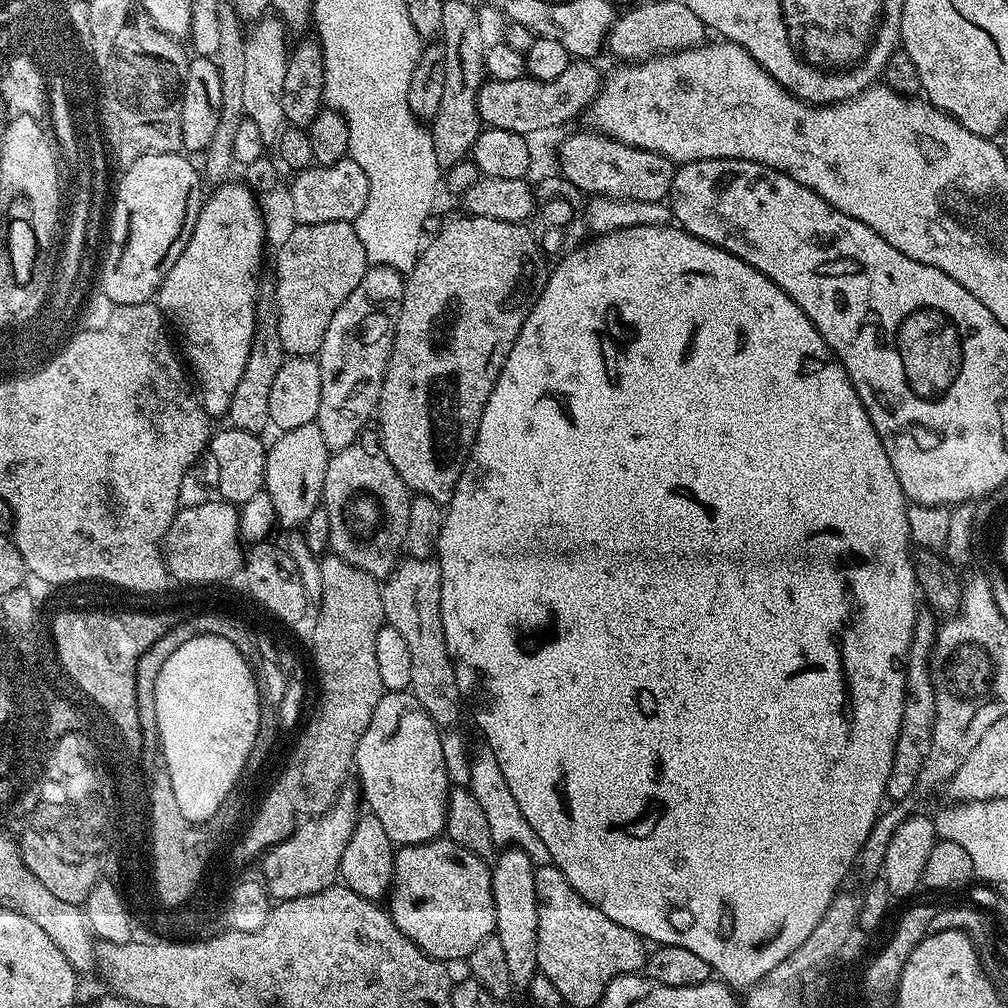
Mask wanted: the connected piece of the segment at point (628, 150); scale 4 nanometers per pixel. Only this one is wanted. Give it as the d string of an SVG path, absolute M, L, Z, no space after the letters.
M587 130L588 132L576 132L563 137L563 143L559 147L559 175L571 182L577 193L588 192L589 197L606 196L614 199L632 199L644 201L665 201L672 190L672 183L676 177L677 165L673 164L662 154L654 154L650 150L635 148L629 144L618 142L614 138L604 135L603 132Z

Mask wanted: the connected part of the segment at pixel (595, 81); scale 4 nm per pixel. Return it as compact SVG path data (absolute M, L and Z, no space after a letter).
M573 59L562 70L562 74L553 80L534 80L525 78L514 82L502 82L491 78L485 79L477 96L477 108L481 121L487 127L514 130L525 136L528 131L560 128L567 120L576 115L587 113L588 107L600 92L602 72L595 68L592 60Z

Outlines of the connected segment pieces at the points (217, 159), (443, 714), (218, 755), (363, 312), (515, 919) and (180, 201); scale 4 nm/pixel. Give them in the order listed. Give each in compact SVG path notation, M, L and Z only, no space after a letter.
M219 3L218 10L218 49L212 52L210 59L215 64L218 70L220 79L222 79L222 106L219 108L219 118L217 129L214 130L214 137L211 139L211 144L204 153L204 174L212 180L211 183L218 184L225 181L230 168L234 166L233 146L235 139L235 131L241 125L244 115L243 105L243 70L245 57L244 46L244 28L237 17L234 7L231 3Z
M404 558L397 563L396 568L392 571L392 575L387 577L383 581L382 591L384 597L382 598L382 606L384 607L384 618L387 627L398 630L398 634L402 634L402 638L406 638L406 646L410 646L410 682L412 687L410 689L413 696L418 698L418 702L426 710L426 714L430 714L430 718L441 729L451 729L456 719L460 716L460 704L462 705L462 697L460 694L460 687L458 686L458 678L456 677L456 671L452 665L452 655L448 652L446 646L446 634L442 630L442 586L440 585L440 566L435 559L431 560L413 560L411 558Z
M195 636L190 638L190 642L185 642L170 658L166 658L166 666L162 666L162 672L158 676L156 689L154 690L154 703L157 707L158 734L160 735L160 748L163 752L165 766L168 769L170 785L173 786L173 794L178 802L178 810L194 824L202 824L213 819L212 816L217 811L223 809L223 800L236 787L240 780L240 775L245 775L247 758L254 746L255 736L259 728L259 690L256 688L256 680L252 676L252 667L242 658L230 640L225 636Z
M369 267L362 282L350 290L350 298L346 298L346 302L334 310L334 318L330 318L326 338L322 338L318 353L322 374L322 402L318 402L318 414L314 421L322 430L322 438L326 438L329 453L341 452L346 446L357 443L362 436L360 431L367 426L368 419L377 415L382 382L394 346L396 323L404 297L404 281L405 277L393 268Z
M511 846L505 847L495 857L495 860L496 864L491 865L492 893L496 903L496 930L494 934L498 938L498 942L502 942L502 950L506 950L506 962L510 969L513 985L527 986L530 978L538 975L536 967L536 947L538 946L536 868L534 861L526 853Z
M180 152L146 154L123 169L124 173L116 184L116 209L112 212L112 229L108 232L112 241L108 244L108 257L104 260L104 277L100 280L113 305L149 303L160 291L166 274L170 274L170 266L178 262L178 254L186 250L186 242L190 242L194 222L206 196L206 192L200 189L201 173L198 168L196 173L195 166L187 159L191 160Z

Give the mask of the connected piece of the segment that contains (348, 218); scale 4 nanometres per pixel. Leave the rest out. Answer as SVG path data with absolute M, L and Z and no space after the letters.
M350 158L308 167L304 171L297 171L292 178L292 216L297 225L354 222L358 214L366 210L370 182L366 178L366 170L362 170L362 166Z

